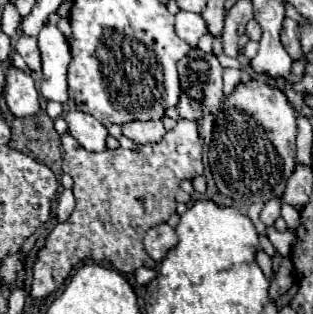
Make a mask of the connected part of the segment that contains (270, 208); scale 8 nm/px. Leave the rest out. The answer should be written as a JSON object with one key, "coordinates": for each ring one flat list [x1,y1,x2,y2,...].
{"coordinates":[[273,199,273,201,265,203,265,207,261,211,261,221,265,225,271,225,277,217,279,217,279,199]]}

